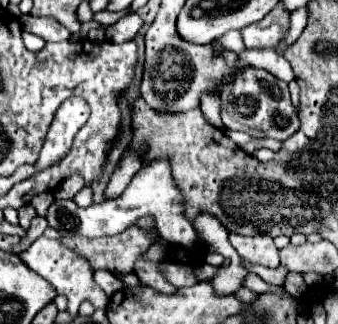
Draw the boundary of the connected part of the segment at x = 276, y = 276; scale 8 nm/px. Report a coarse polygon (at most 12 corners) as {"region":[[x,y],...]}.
{"region":[[246,261],[252,273],[264,281],[282,285],[282,265],[276,269],[252,265]]}

